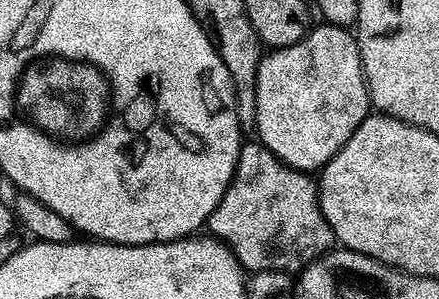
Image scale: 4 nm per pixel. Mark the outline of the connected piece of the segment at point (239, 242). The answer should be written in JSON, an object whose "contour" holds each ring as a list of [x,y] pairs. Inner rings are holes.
{"contour":[[[246,141],[241,147],[237,170],[233,173],[227,192],[209,217],[208,233],[224,242],[246,271],[300,272],[315,259],[328,254],[335,246],[333,233],[319,204],[317,182],[309,179],[312,177],[306,171],[296,170],[286,162],[280,162],[266,146],[261,145],[260,141],[252,141]]]}

